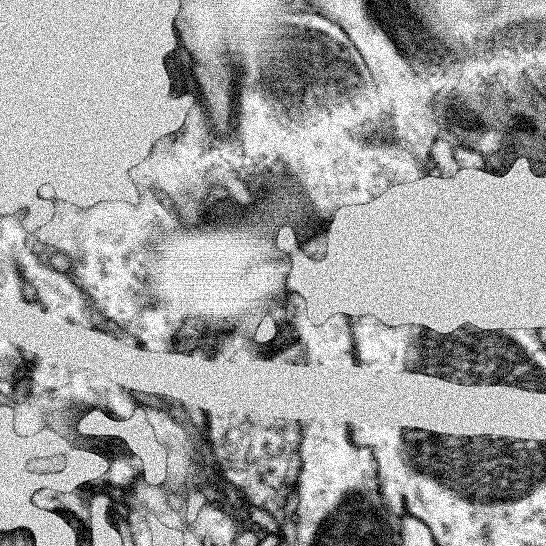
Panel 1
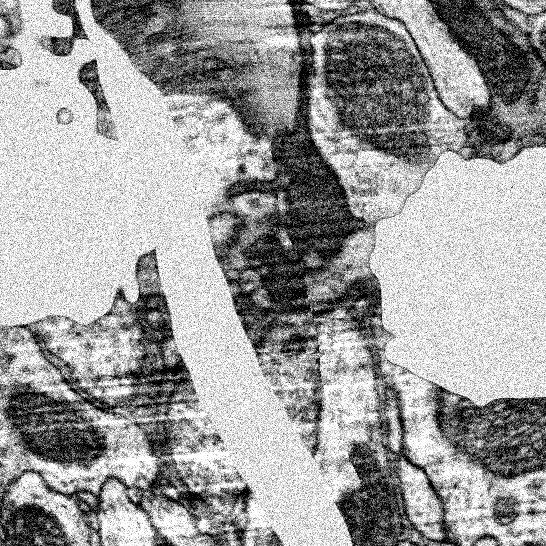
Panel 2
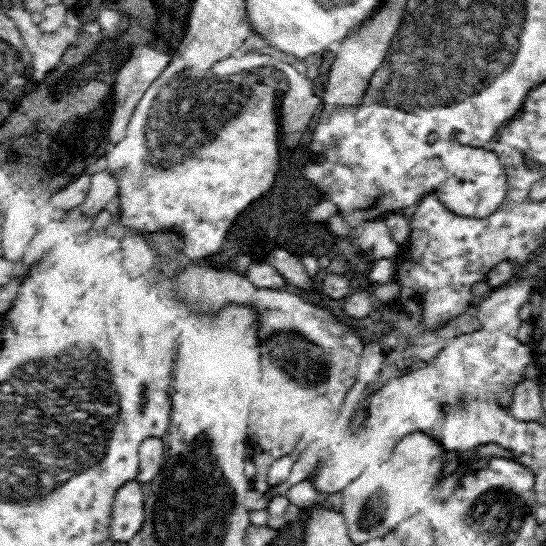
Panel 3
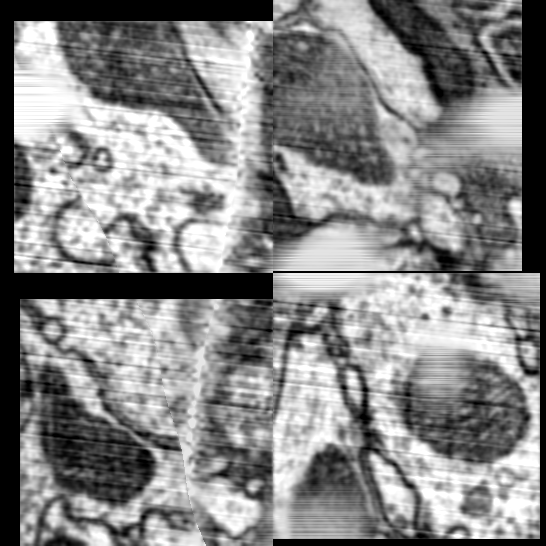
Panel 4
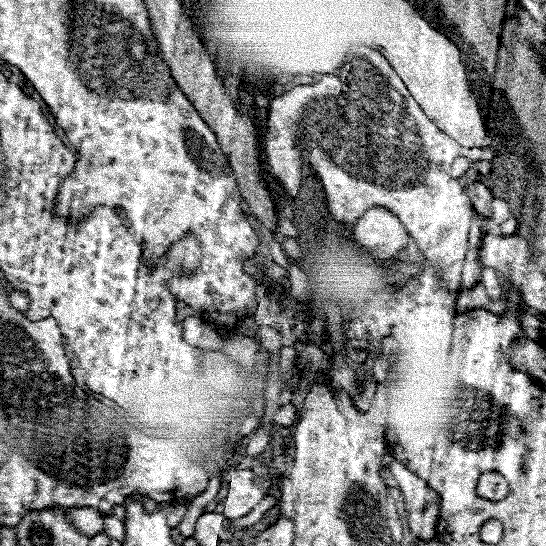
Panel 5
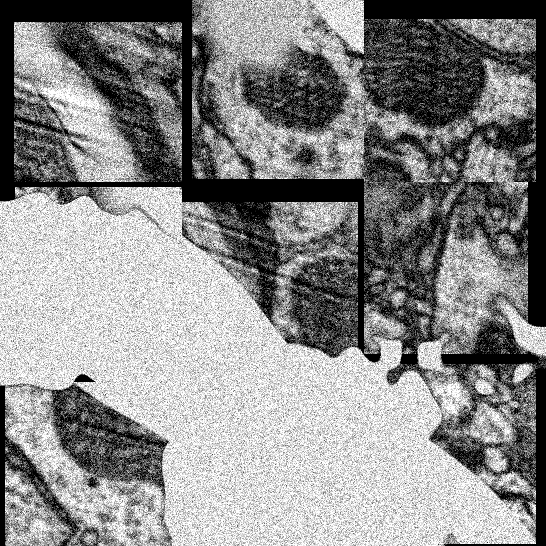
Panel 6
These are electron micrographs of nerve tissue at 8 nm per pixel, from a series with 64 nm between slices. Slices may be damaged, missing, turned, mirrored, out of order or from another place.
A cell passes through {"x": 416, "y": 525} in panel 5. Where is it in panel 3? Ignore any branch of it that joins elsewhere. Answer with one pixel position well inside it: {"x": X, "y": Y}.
{"x": 127, "y": 517}

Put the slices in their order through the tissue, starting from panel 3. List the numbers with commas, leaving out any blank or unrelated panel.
3, 1, 2, 4, 6, 5

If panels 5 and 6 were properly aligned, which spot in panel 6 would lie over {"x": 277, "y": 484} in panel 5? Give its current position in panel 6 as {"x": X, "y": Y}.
{"x": 423, "y": 329}

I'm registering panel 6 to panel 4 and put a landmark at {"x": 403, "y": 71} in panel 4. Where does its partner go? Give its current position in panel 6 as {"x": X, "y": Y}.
{"x": 89, "y": 111}

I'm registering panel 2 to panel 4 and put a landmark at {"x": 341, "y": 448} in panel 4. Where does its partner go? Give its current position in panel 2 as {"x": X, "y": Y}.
{"x": 373, "y": 453}

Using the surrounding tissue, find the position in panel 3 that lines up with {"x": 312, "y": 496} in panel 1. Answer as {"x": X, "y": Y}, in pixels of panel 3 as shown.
{"x": 230, "y": 453}

